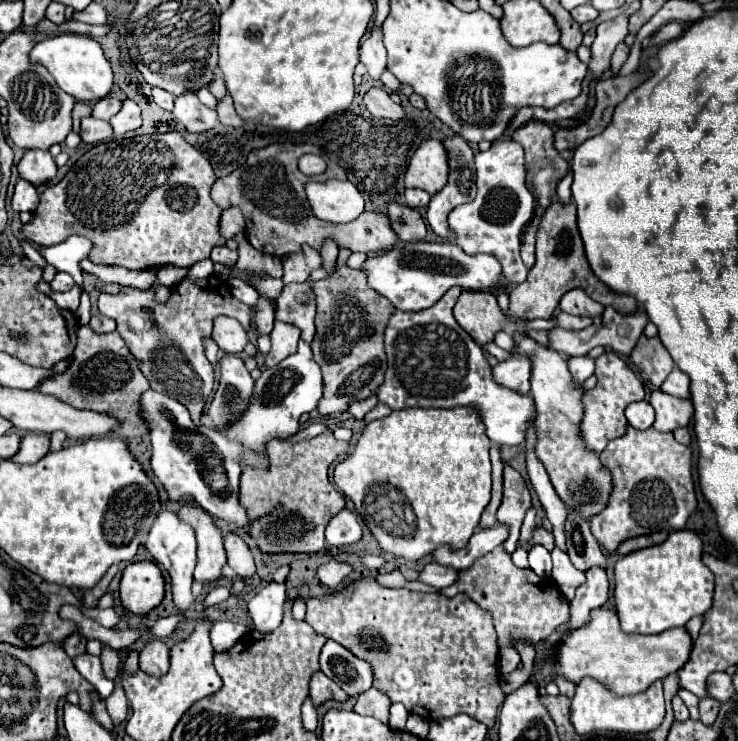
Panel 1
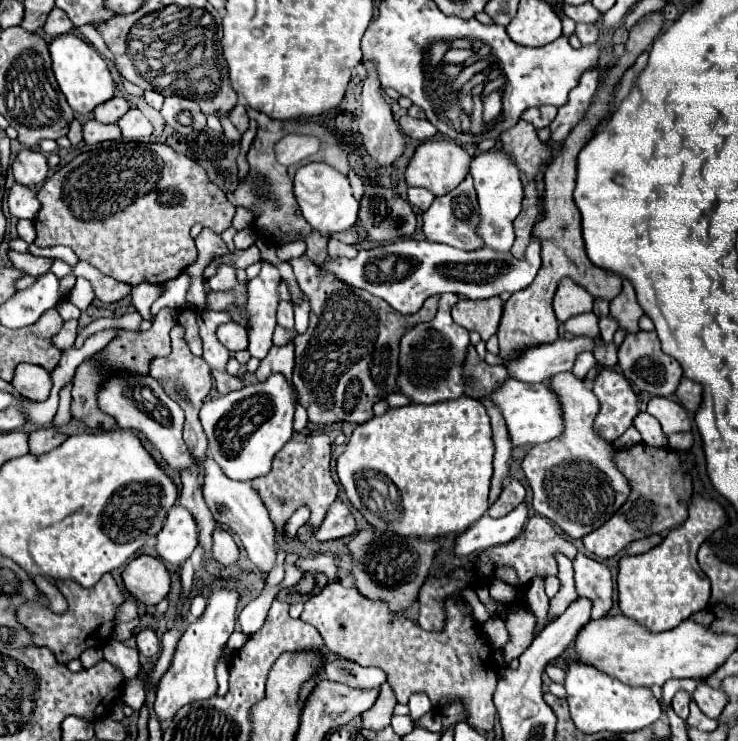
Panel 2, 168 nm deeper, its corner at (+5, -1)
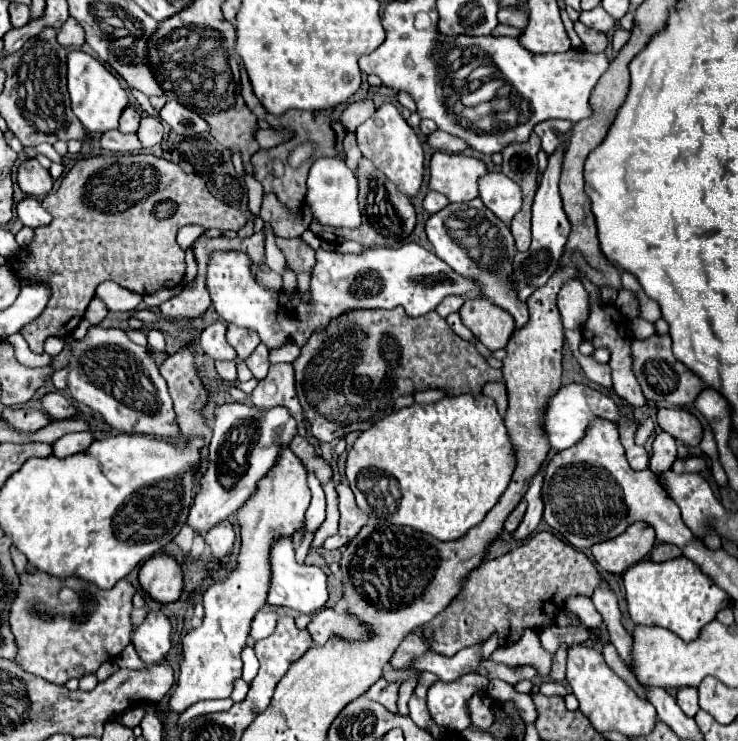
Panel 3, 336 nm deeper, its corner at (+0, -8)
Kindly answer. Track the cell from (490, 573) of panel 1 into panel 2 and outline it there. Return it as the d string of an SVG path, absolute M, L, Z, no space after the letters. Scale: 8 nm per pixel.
M524 603L524 605L510 605L498 617L506 623L506 629L510 633L510 643L504 647L504 659L506 663L510 663L512 659L520 657L524 649L528 649L530 637L536 627L536 615Z

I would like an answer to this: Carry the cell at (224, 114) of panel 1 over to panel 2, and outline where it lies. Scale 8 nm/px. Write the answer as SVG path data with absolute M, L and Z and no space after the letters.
M244 103L234 105L234 109L228 113L228 119L234 123L234 127L236 127L240 133L244 133L244 131L248 129L248 121L246 121L246 107L244 107Z

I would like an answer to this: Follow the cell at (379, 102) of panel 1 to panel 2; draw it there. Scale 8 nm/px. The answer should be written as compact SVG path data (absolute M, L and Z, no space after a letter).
M402 115L398 119L398 125L400 125L402 133L412 139L424 141L424 139L430 139L432 135L436 135L436 127L426 119L412 119L410 115Z

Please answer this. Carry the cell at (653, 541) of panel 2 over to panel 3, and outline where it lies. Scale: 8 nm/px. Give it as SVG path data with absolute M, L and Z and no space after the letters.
M659 544L653 552L651 552L651 560L655 562L665 562L665 560L673 560L673 558L679 558L683 552L673 546L673 544Z

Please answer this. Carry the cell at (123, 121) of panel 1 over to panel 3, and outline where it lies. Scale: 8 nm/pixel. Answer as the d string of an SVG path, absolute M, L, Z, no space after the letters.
M143 116L137 136L139 136L143 148L153 148L163 138L163 124L161 124L161 120L159 118L151 118L151 116Z

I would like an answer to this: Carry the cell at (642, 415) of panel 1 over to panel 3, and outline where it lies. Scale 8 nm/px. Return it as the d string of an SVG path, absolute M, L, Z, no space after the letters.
M665 432L657 434L657 438L653 442L653 456L651 456L649 468L655 474L663 474L665 470L671 468L675 458L677 458L677 442L675 442L675 438L665 434Z

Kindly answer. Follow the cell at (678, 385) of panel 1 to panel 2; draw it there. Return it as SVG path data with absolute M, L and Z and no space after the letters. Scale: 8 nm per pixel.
M682 377L680 385L678 385L676 393L674 393L674 397L678 399L678 403L682 407L686 407L688 411L694 413L698 409L698 405L700 405L700 399L702 399L702 387L698 383Z

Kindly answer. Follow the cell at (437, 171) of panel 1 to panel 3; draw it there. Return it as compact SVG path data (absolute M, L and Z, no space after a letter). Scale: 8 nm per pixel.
M435 152L429 168L429 188L449 196L451 202L469 202L477 198L477 180L487 174L487 166L481 160L465 154Z

